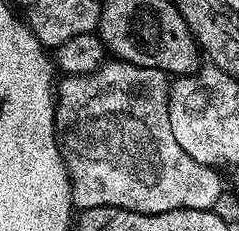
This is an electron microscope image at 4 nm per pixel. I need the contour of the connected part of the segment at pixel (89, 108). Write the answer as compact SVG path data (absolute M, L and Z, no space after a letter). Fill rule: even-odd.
M115 58L95 68L92 72L78 76L65 75L64 81L59 81L55 89L56 94L56 135L60 141L60 153L64 155L64 165L68 167L68 177L72 183L72 203L77 209L101 208L129 208L135 212L169 212L170 210L212 210L220 200L220 176L215 167L199 164L182 146L178 146L178 138L174 138L174 130L170 124L170 110L168 109L168 93L170 80L159 68L147 68L137 64L127 64L124 60Z

